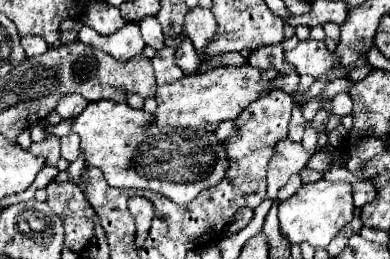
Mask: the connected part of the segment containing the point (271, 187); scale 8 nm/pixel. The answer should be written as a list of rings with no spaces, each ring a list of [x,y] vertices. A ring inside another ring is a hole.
[[[280,140],[276,144],[276,152],[272,154],[272,160],[268,162],[268,198],[276,200],[276,192],[288,182],[288,178],[296,172],[300,172],[312,154],[304,152],[302,144],[290,142],[290,140]]]

